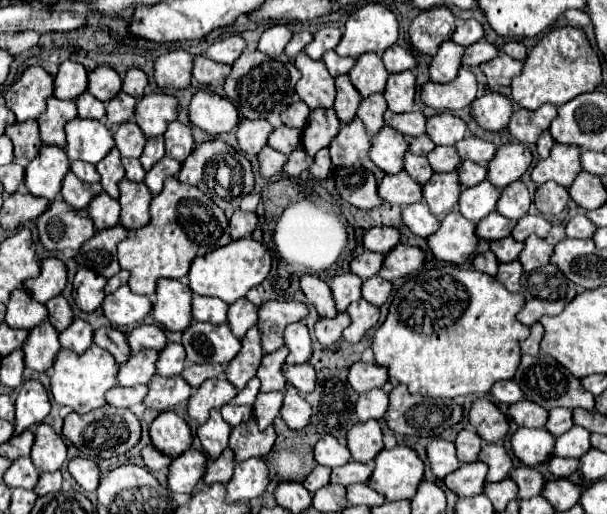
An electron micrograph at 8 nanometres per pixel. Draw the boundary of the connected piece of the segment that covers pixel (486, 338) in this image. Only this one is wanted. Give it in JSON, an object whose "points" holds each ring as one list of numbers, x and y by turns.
{"points":[[443,266,443,268,433,268,429,272,421,272,413,278,409,278,403,288,397,290,391,306,389,306,389,316,383,322,381,328,377,328,371,348,375,352,375,360,379,366,389,368,389,376,399,380,401,384,405,384,409,388,409,392,413,394,421,394,421,396,431,396,431,398,457,398,457,396,467,396,467,394,475,394,475,392,483,392,487,394,491,390,491,386,497,380,509,380,515,376,517,372,517,364,521,362,521,350,519,350,519,342,525,340,529,336,529,328,525,324,521,324,517,320,517,314,521,312,521,308,525,306,525,298,521,294,513,294,509,292,497,278,489,276,489,274,481,274,477,270,467,270,465,266]]}

